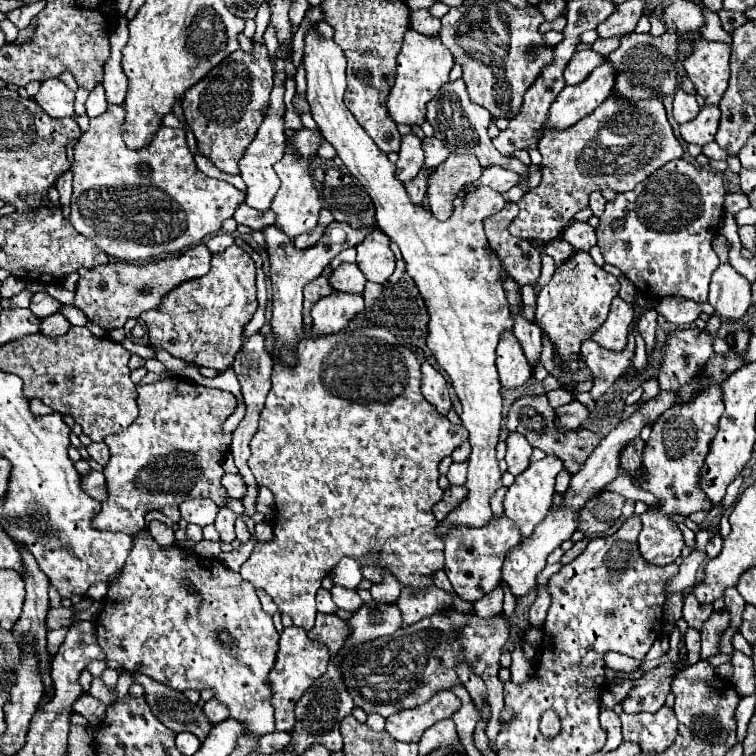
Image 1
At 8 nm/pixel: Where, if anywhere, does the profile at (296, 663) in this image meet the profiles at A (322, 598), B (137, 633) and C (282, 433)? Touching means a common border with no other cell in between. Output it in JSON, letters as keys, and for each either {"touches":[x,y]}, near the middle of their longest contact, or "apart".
{"A":"apart","B":{"touches":[270,683]},"C":{"touches":[300,627]}}

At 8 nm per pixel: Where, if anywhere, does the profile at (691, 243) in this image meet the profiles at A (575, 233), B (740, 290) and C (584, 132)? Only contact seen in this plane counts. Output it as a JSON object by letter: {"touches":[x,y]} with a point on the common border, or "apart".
{"A":{"touches":[596,236]},"B":{"touches":[710,282]},"C":{"touches":[649,175]}}

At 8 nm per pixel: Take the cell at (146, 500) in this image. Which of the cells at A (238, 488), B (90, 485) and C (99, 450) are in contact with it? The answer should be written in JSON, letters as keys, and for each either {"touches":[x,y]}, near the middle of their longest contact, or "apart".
{"A":{"touches":[223,485]},"B":{"touches":[106,487]},"C":{"touches":[108,453]}}

